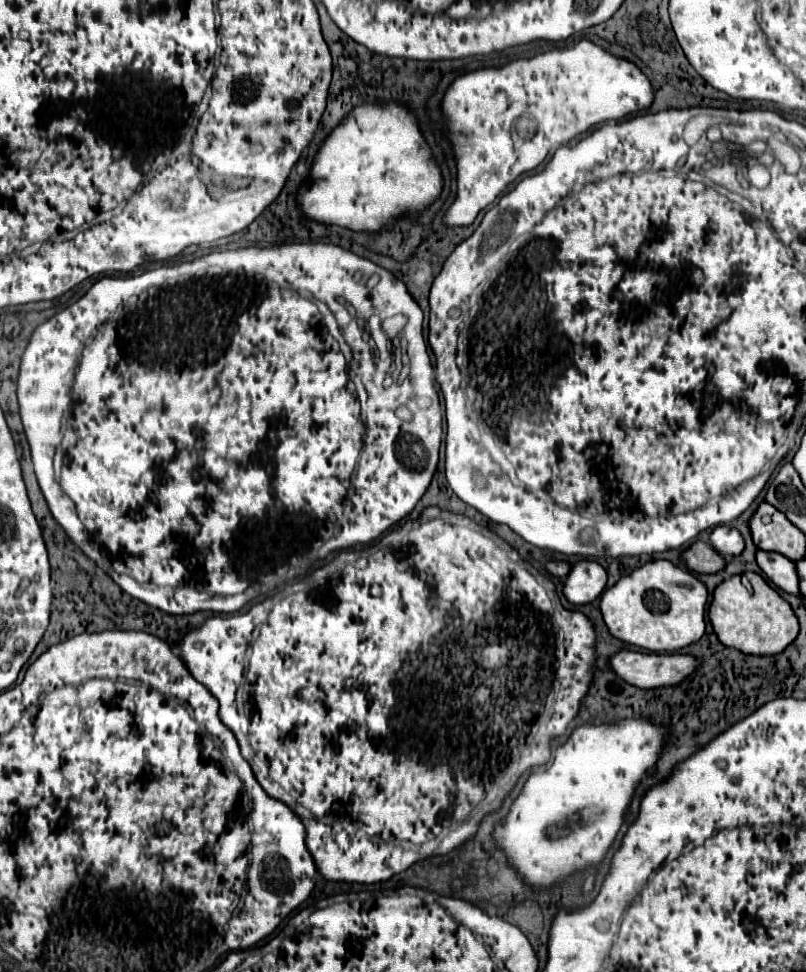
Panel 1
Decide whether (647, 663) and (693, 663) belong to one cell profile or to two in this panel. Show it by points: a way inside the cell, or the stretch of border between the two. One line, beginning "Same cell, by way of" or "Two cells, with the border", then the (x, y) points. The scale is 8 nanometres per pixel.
Same cell, by way of (673, 659)

